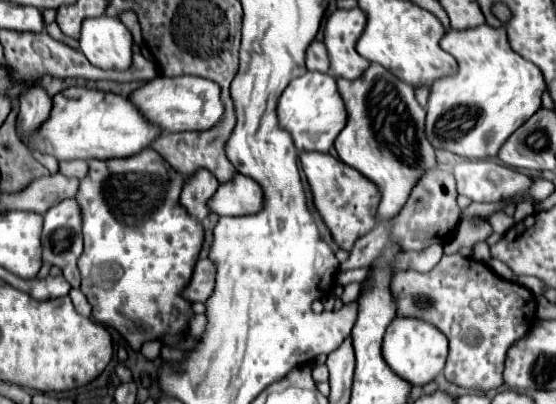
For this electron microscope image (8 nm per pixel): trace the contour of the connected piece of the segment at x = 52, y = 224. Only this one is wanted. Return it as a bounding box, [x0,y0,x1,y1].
[42,199,82,287]

